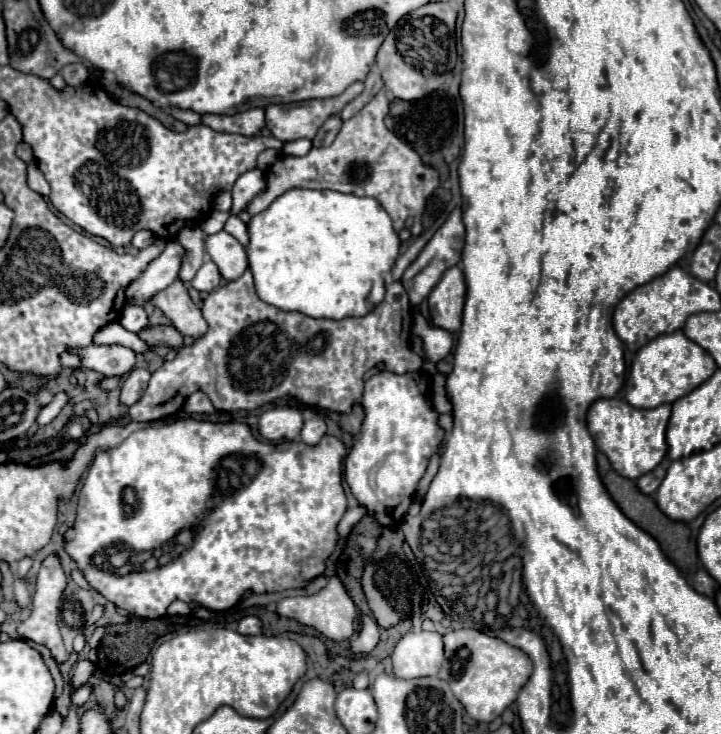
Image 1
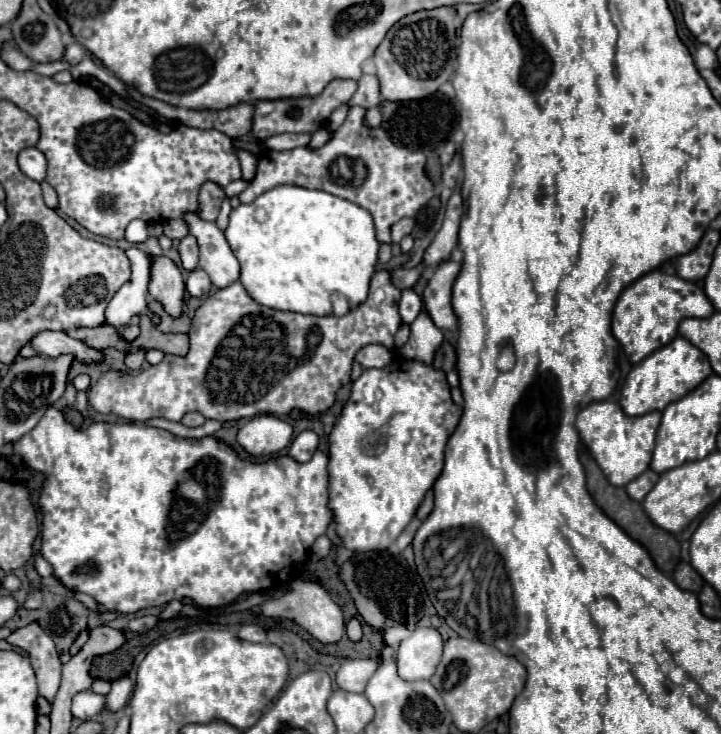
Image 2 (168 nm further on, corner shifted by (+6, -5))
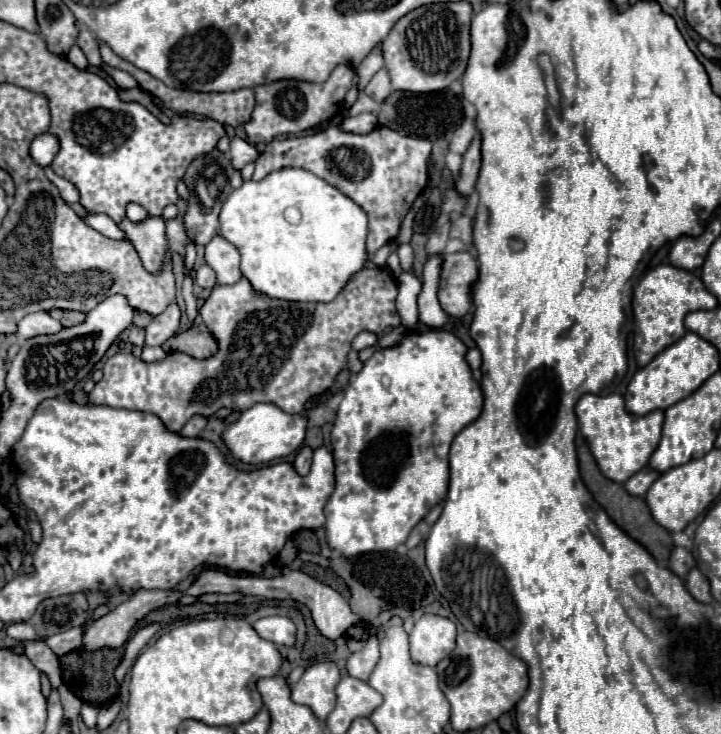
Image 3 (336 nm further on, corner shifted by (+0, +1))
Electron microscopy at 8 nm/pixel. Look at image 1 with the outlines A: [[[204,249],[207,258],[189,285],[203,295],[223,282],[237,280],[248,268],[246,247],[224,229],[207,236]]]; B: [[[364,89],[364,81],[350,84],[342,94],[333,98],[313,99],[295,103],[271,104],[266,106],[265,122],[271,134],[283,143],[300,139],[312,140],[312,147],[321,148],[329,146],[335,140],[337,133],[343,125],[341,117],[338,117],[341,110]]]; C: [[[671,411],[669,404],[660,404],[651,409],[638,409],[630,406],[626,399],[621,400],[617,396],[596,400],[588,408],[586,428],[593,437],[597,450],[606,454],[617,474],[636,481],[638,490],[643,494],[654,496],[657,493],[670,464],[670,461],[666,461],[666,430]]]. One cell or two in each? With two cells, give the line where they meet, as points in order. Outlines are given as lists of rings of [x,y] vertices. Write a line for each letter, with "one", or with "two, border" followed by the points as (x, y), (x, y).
A: two, border (207, 258), (214, 263), (223, 281)
B: two, border (337, 115), (330, 116), (320, 126), (312, 139)
C: two, border (665, 461), (661, 461), (636, 480)

